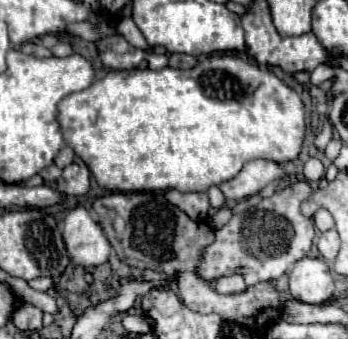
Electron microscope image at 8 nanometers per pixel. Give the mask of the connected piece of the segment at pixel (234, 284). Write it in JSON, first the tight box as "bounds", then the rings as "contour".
{"bounds":[214,274,246,294],"contour":[[[230,274],[230,276],[222,276],[214,282],[214,288],[220,294],[234,294],[234,292],[242,292],[246,290],[246,282],[242,278],[242,274]]]}

